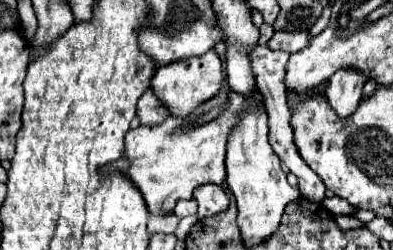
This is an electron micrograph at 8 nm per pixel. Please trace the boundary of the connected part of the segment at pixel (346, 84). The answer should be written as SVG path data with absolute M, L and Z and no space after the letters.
M342 67L330 77L326 97L340 117L348 117L350 113L354 113L358 101L362 99L364 83L366 75L362 75L362 71L352 67Z

